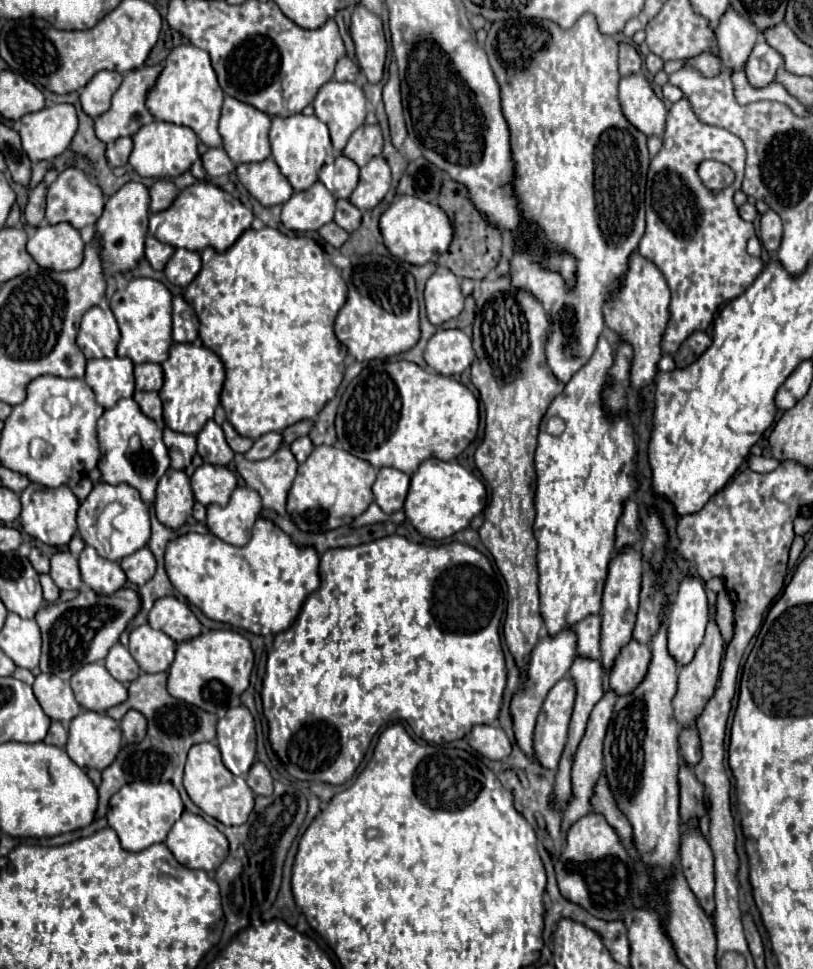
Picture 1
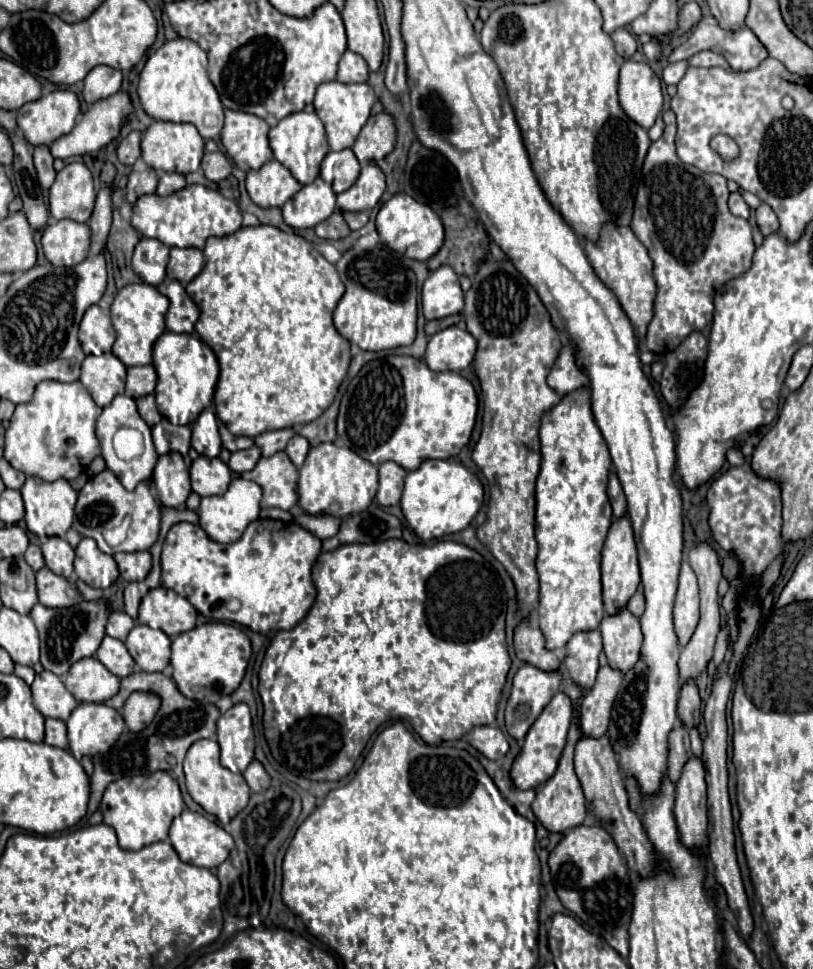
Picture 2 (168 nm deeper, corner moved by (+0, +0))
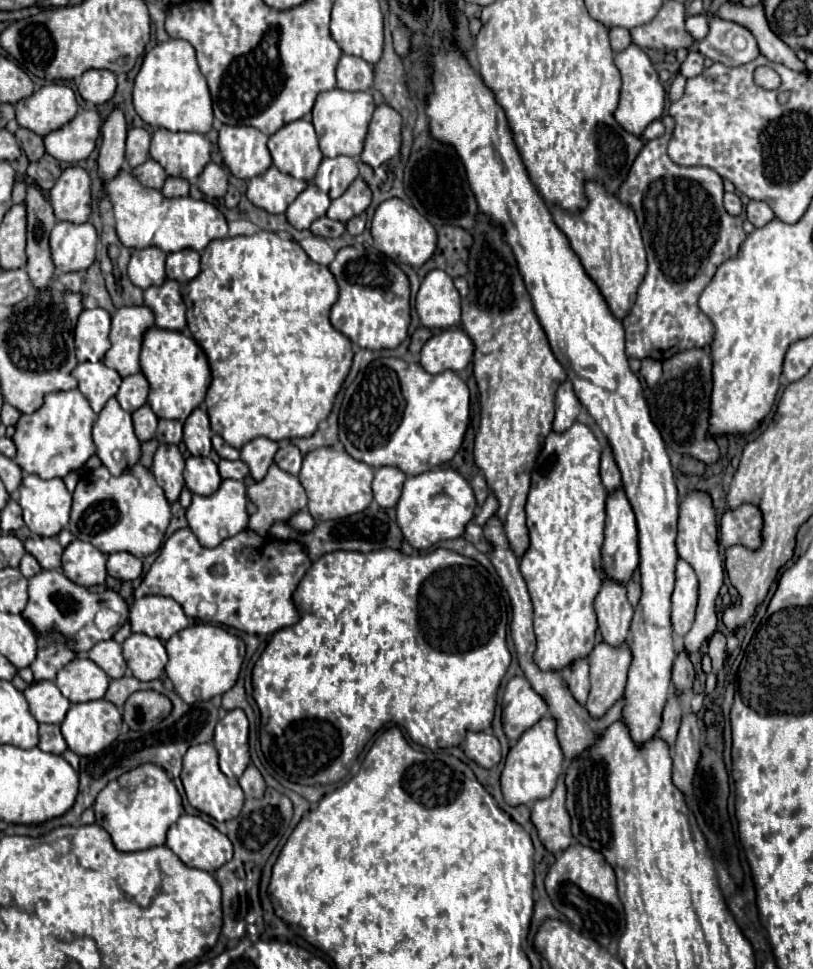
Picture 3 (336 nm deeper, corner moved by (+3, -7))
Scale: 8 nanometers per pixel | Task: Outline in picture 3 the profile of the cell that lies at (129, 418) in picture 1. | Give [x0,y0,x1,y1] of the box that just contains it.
[92,397,142,475]

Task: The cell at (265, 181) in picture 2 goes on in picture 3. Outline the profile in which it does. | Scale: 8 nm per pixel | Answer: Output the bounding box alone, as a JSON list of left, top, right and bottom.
[246,167,306,213]

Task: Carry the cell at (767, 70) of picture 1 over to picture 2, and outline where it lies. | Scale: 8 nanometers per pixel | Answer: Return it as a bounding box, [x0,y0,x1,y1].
[667,14,768,70]

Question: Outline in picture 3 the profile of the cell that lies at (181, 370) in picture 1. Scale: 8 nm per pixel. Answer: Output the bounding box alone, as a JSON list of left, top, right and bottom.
[140,327,212,421]

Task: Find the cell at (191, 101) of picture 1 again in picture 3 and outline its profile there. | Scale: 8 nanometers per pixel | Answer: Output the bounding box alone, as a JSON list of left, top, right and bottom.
[134,39,214,135]

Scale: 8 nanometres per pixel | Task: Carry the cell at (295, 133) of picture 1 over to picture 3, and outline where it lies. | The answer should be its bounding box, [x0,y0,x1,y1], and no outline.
[268,119,322,181]

